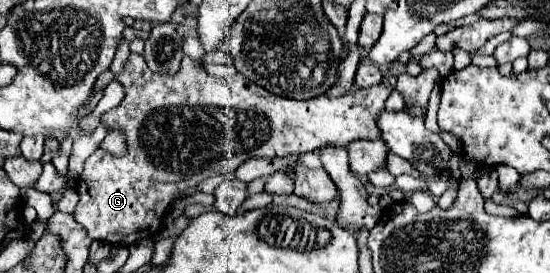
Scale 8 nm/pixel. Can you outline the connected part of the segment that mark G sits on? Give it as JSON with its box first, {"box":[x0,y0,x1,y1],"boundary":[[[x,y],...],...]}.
{"box":[74,53,390,245],"boundary":[[[130,53],[126,69],[122,75],[114,77],[112,71],[102,73],[96,81],[96,89],[106,87],[110,81],[124,83],[124,101],[102,115],[108,129],[122,129],[128,141],[128,153],[124,157],[112,157],[104,151],[94,151],[84,161],[84,171],[80,173],[80,183],[76,185],[80,201],[74,211],[74,219],[88,231],[96,241],[106,241],[112,245],[132,245],[140,239],[150,239],[158,235],[166,209],[180,197],[184,189],[196,187],[202,179],[232,173],[250,157],[284,157],[290,153],[302,155],[308,151],[318,151],[322,145],[348,145],[356,139],[382,139],[378,129],[378,115],[384,109],[384,101],[390,95],[390,87],[374,85],[370,89],[356,89],[344,97],[312,97],[308,101],[296,101],[272,95],[254,81],[234,75],[230,79],[216,79],[206,71],[198,69],[188,57],[182,59],[182,69],[174,77],[152,73],[142,55]]]}

